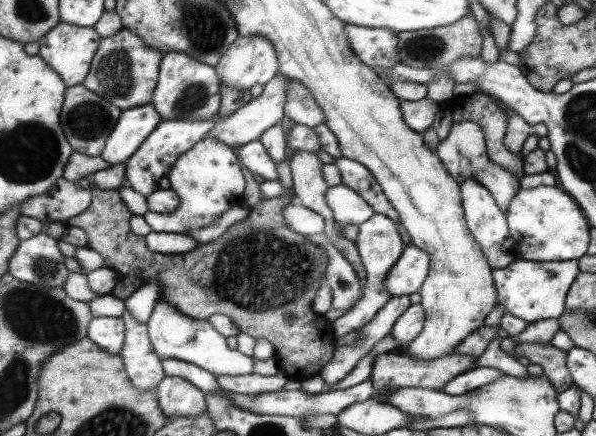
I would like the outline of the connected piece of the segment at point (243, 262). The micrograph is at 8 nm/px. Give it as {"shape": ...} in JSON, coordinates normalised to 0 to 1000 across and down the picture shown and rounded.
{"shape":[[[478,337],[477,367],[463,381],[463,413],[477,436],[477,447],[463,454],[438,456],[430,472],[416,477],[413,495],[403,509],[383,518],[362,550],[346,560],[332,557],[317,578],[305,583],[265,583],[247,571],[242,541],[228,541],[218,532],[218,500],[221,491],[205,463],[200,440],[191,433],[178,436],[156,420],[156,461],[144,486],[114,509],[111,521],[138,525],[148,548],[148,564],[176,587],[178,612],[196,624],[201,635],[215,628],[237,628],[237,644],[250,638],[267,640],[268,686],[294,700],[312,725],[327,727],[329,734],[347,739],[356,720],[381,725],[399,752],[426,778],[448,780],[461,800],[461,823],[468,851],[480,860],[487,876],[507,876],[510,867],[527,865],[542,846],[542,839],[557,821],[560,807],[560,766],[550,766],[550,739],[537,729],[537,720],[522,709],[523,686],[530,679],[534,661],[544,647],[544,626],[549,619],[549,587],[540,569],[520,557],[507,537],[490,532],[477,514],[475,479],[487,463],[495,461],[492,417],[485,385],[487,365],[502,349]]]}

